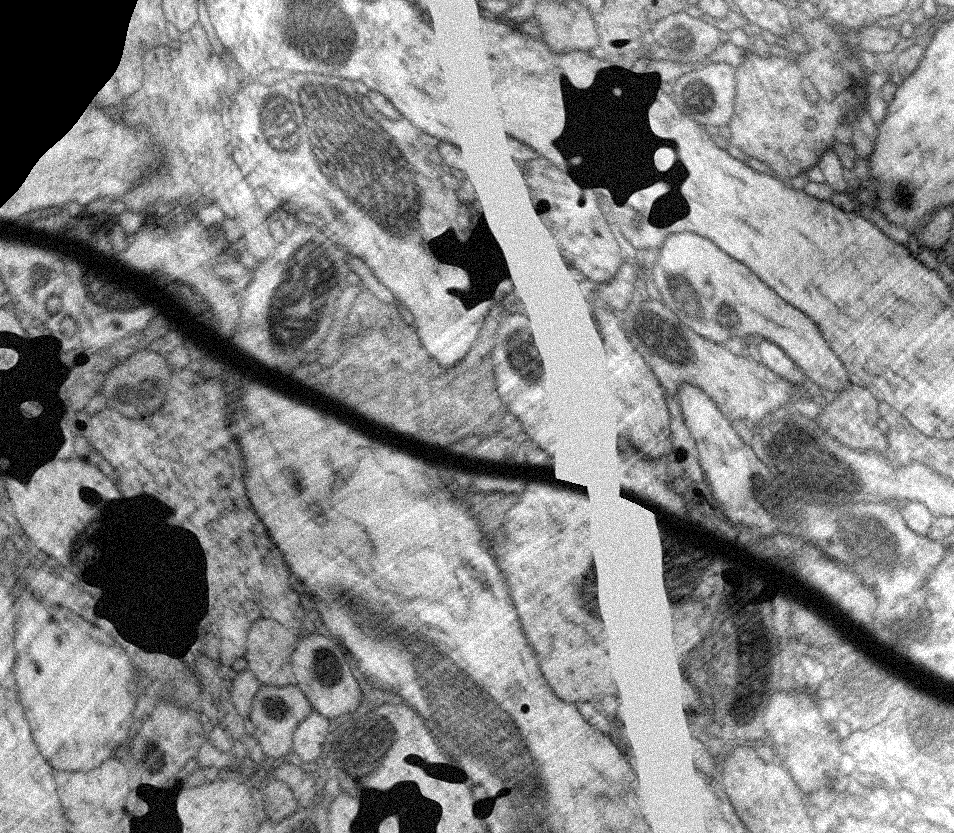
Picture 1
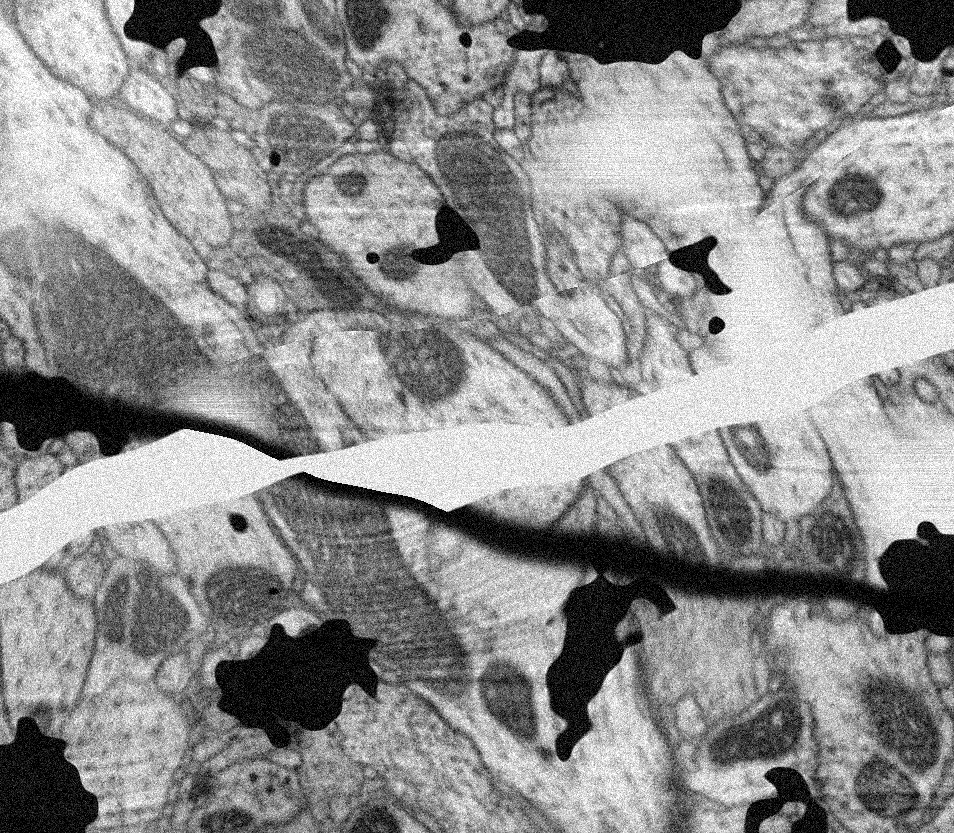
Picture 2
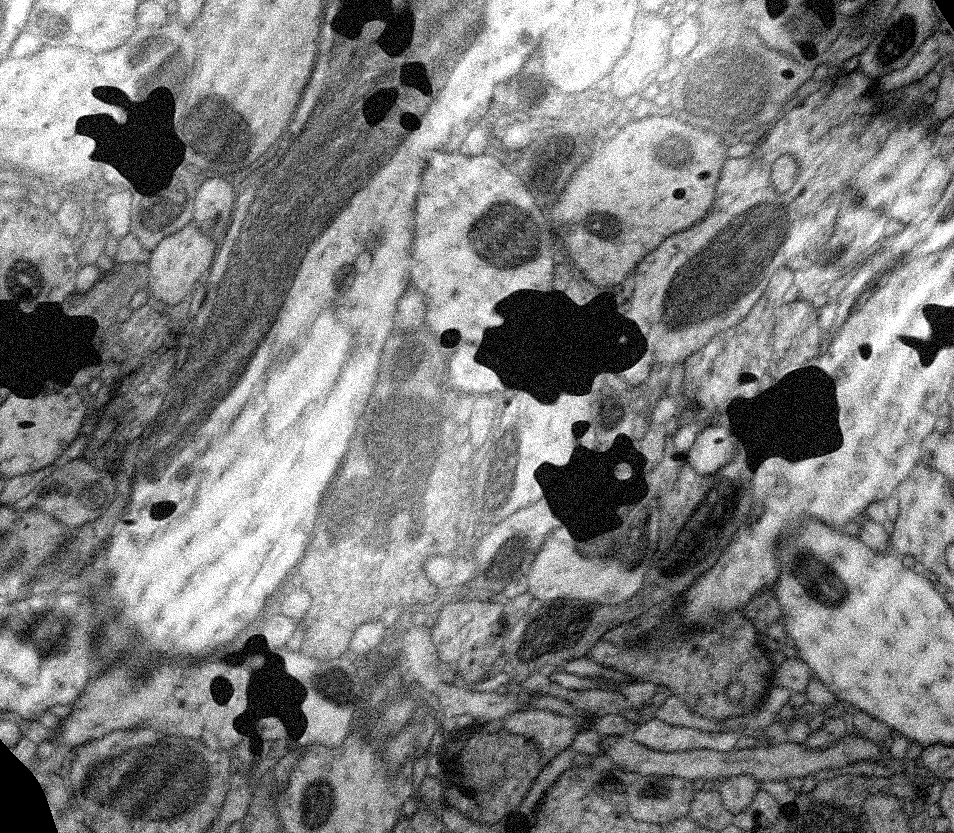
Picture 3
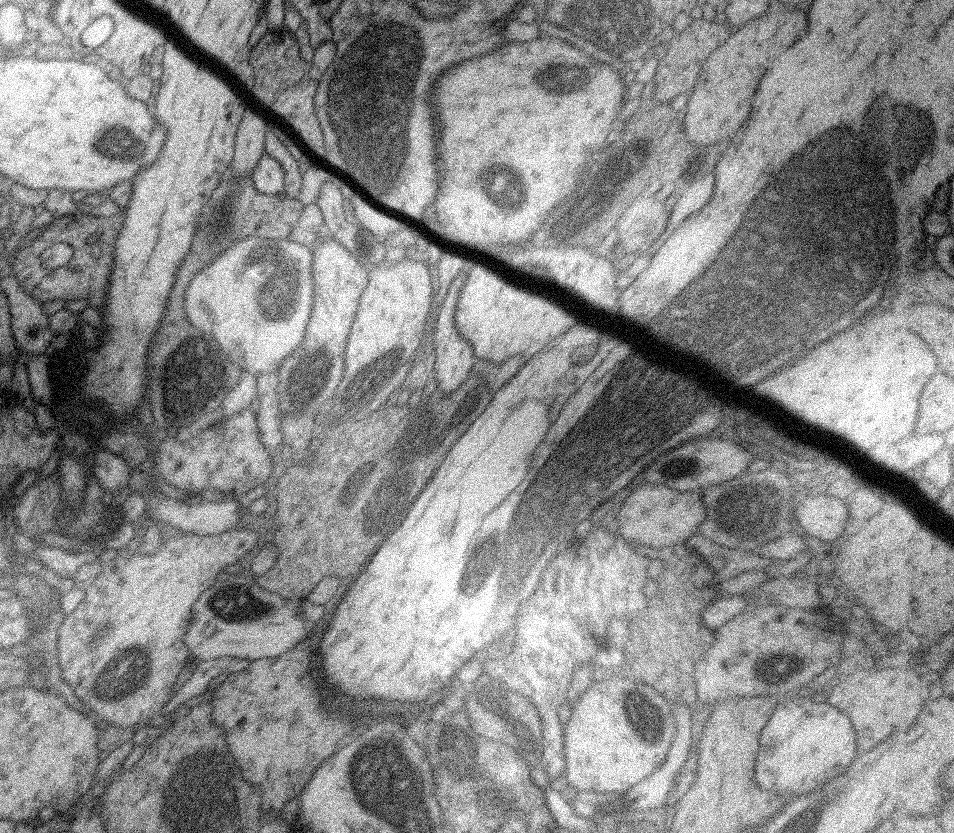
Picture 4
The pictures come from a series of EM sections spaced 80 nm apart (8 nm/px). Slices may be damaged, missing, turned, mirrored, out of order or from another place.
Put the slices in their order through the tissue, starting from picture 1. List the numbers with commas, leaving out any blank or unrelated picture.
1, 2, 4, 3

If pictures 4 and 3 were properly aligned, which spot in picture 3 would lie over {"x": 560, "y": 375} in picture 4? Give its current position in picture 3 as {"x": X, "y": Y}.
{"x": 367, "y": 260}

